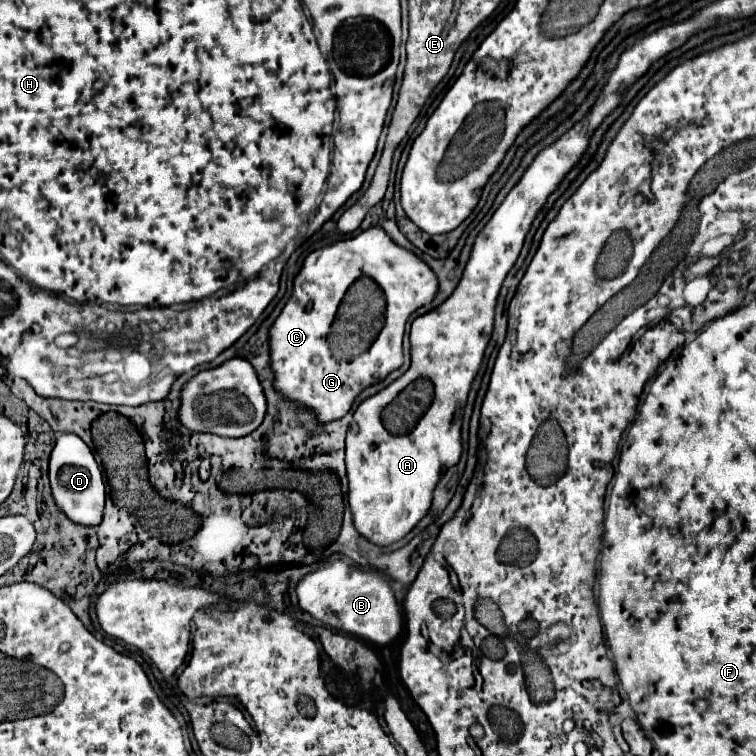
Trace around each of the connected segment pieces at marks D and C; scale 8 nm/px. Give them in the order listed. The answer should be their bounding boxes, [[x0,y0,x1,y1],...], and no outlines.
[[49,434,105,526],[269,228,437,402]]

